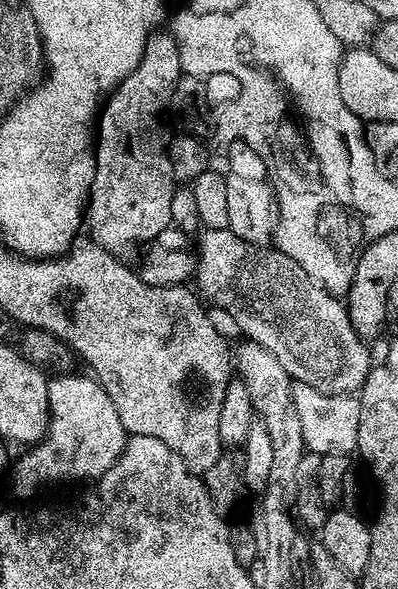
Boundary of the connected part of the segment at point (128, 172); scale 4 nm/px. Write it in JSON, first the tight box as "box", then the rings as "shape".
{"box":[88,31,184,259],"shape":[[[155,31],[151,33],[150,38],[148,38],[148,40],[146,41],[146,50],[144,51],[144,55],[140,59],[140,63],[136,67],[136,71],[132,71],[132,75],[128,75],[126,78],[124,78],[123,81],[118,84],[118,88],[105,98],[104,108],[101,110],[100,116],[97,118],[96,121],[96,156],[94,159],[94,182],[92,183],[92,187],[90,188],[90,199],[88,202],[88,229],[90,225],[90,233],[88,233],[88,237],[89,240],[96,242],[98,246],[101,247],[101,249],[106,249],[107,251],[109,251],[109,253],[111,253],[113,257],[119,259],[127,259],[126,257],[132,256],[134,253],[134,248],[136,248],[138,245],[138,241],[142,241],[141,243],[148,243],[153,237],[155,237],[156,235],[160,235],[160,231],[169,229],[172,225],[170,216],[172,215],[172,195],[174,194],[174,190],[176,188],[176,182],[174,176],[172,175],[172,163],[170,162],[170,155],[168,152],[168,132],[166,133],[165,127],[162,126],[162,109],[164,113],[164,106],[167,104],[167,102],[169,102],[172,94],[174,94],[174,85],[176,82],[178,82],[178,78],[183,76],[184,72],[181,67],[180,55],[178,54],[178,42],[174,40],[173,36],[171,36],[169,32],[162,32],[163,31]]]}

